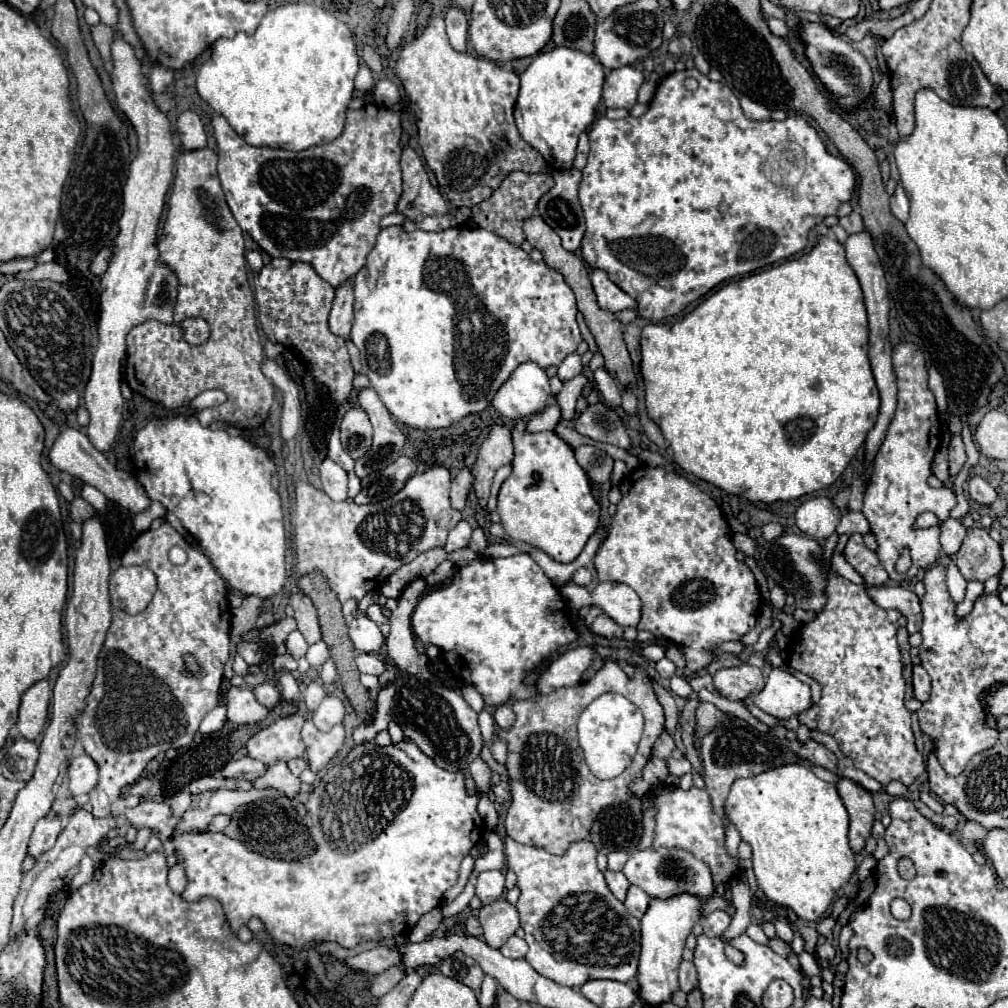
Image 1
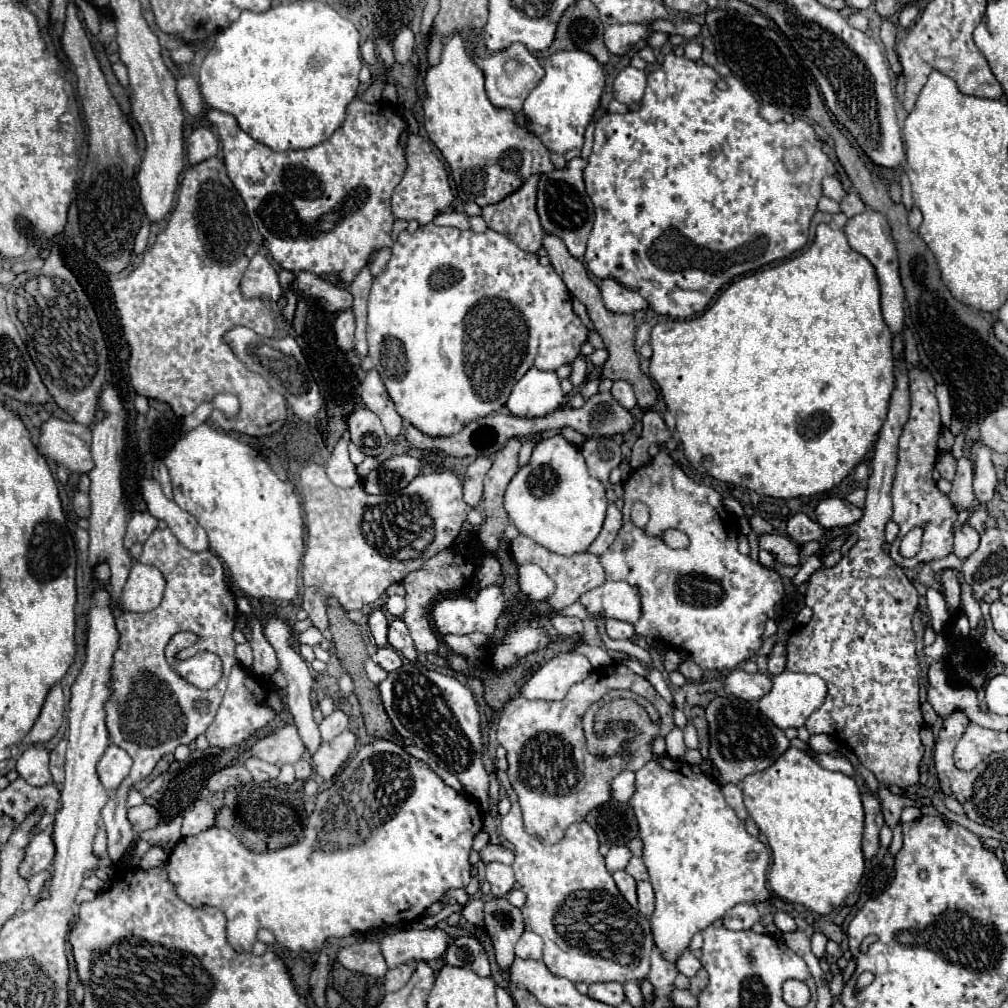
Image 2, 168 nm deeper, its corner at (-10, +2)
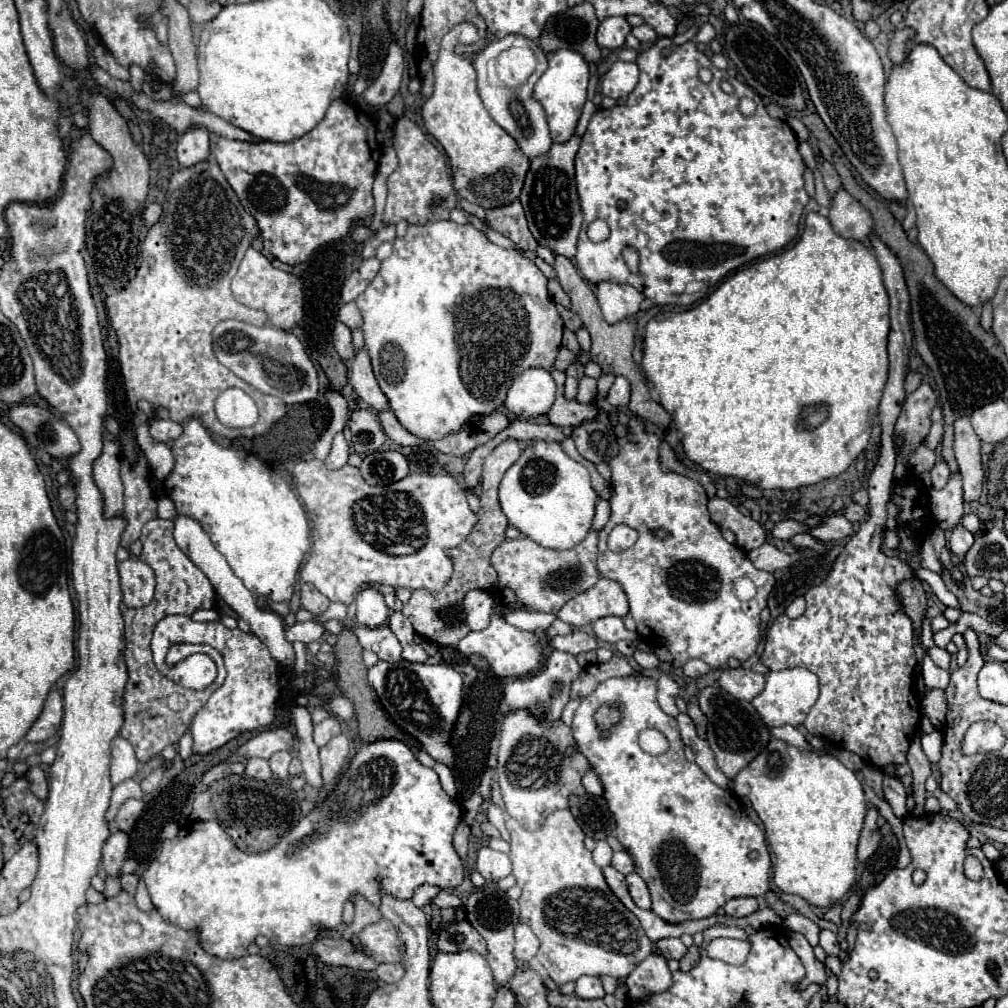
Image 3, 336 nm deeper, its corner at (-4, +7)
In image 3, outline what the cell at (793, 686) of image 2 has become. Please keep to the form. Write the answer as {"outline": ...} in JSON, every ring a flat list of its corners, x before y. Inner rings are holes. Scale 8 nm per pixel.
{"outline":[[788,668,788,670,770,672,766,676,766,686,752,700,752,706,758,710,758,714,770,728,784,724,798,726,804,722,808,710,814,706,816,700,818,700,818,676,806,668]]}

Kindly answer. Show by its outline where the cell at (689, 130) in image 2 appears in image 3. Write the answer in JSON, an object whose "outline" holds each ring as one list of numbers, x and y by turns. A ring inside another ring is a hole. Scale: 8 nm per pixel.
{"outline":[[658,38,638,56,640,82,626,104,596,110,582,136,576,154,576,184,586,224,578,240,576,266,592,284,602,280,630,284,658,306,690,306,706,298,728,272,748,264,752,258,788,246,798,234,798,222,810,198,804,190,806,162,798,152,798,140,792,128,782,120,770,118,760,96,750,86,730,78,724,70,714,68,710,58,702,54,694,42,686,42,674,48,670,56,664,56,662,48,670,44,670,38],[700,68,712,70,712,82,702,84,698,80],[722,80,732,82,734,94,722,92],[742,96,758,104,752,116,744,116,738,110],[620,200,624,206,618,206],[596,218,610,226,610,238,600,244,586,236,588,224],[626,244,634,246,640,254,636,274,632,274,622,260,622,248]]}

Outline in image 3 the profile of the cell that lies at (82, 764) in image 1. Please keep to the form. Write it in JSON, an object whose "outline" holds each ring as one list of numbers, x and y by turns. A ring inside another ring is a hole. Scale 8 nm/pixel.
{"outline":[[116,736,112,740,112,764,110,764,110,778,112,786,132,778,138,770,138,760,134,756,134,748,128,740]]}

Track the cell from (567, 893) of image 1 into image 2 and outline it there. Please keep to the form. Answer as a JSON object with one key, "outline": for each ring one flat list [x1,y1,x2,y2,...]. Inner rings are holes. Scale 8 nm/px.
{"outline":[[512,801,510,813,500,821,502,837,508,845,514,847,516,861,512,871,516,873,516,881,522,885,526,893,526,903,522,907,524,923,544,939,544,965,550,973,558,977,566,977,572,983,600,983,600,981,640,981,650,973,650,949,652,949,652,929,650,921,634,911,630,903,620,895,612,875,604,865,604,857,598,853,598,837,594,829,586,823,572,823,564,837,554,845,542,845,536,837,530,837,524,831,522,813,518,801]]}

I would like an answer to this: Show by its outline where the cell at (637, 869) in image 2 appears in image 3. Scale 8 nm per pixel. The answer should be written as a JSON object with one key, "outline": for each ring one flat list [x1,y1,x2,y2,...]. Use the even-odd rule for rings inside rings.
{"outline":[[624,850,614,854,614,858,612,858,612,866,614,866,618,872,622,872,622,874,630,874,630,872,634,872,634,862,632,862,630,854,624,852]]}

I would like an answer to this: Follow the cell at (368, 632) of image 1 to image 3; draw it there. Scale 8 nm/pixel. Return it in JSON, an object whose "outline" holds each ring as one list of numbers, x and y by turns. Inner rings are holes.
{"outline":[[366,588,358,594,356,598,356,620,360,626,368,626,368,628,378,628,386,622,390,610,384,604,384,596,374,590,374,588]]}

